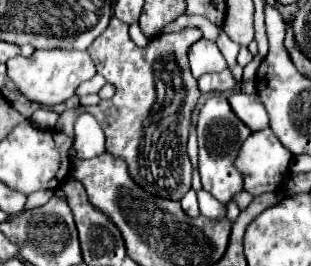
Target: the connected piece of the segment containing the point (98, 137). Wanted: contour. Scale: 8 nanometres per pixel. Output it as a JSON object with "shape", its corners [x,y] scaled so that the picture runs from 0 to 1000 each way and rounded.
{"shape":[[[264,421],[251,429],[238,459],[238,564],[251,594],[296,594],[328,571],[341,571],[334,549],[334,489],[322,459],[289,429]]]}

